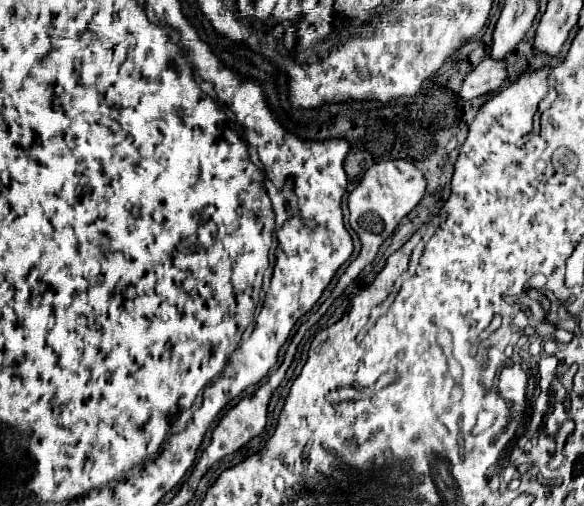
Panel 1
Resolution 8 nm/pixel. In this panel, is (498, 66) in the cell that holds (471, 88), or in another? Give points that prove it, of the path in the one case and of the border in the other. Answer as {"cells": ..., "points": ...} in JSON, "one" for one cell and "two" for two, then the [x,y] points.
{"cells":"one","points":[[481,79]]}

